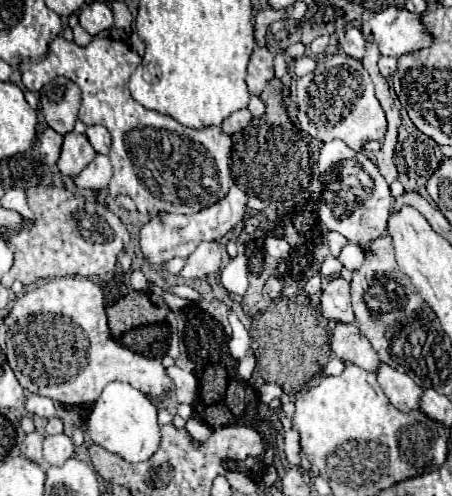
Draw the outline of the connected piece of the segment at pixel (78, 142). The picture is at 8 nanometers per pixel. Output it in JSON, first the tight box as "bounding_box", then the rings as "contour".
{"bounding_box":[58,132,96,178],"contour":[[[70,132],[64,136],[58,168],[64,176],[76,178],[94,160],[94,156],[96,156],[96,152],[90,146],[90,142],[86,140],[86,136]]]}

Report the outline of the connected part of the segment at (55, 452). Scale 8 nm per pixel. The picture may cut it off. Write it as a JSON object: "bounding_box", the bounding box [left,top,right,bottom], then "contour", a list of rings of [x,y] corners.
{"bounding_box":[44,434,74,466],"contour":[[[66,434],[46,436],[46,440],[44,440],[44,460],[48,464],[62,466],[72,456],[74,456],[74,444]]]}

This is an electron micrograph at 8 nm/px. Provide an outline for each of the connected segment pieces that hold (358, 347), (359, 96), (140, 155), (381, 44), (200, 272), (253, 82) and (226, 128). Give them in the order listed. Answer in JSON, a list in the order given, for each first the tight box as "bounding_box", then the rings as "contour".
[{"bounding_box":[330,324,380,374],"contour":[[[336,324],[330,346],[340,360],[356,364],[366,372],[376,374],[380,368],[378,354],[374,352],[366,336],[362,336],[356,324]]]},{"bounding_box":[296,52,386,152],"contour":[[[344,52],[326,56],[310,74],[298,78],[296,94],[300,128],[320,142],[342,140],[348,148],[360,152],[366,142],[382,140],[386,134],[386,116],[374,96],[374,84],[368,72],[360,60]]]},{"bounding_box":[20,36,232,216],"contour":[[[58,36],[52,40],[48,54],[40,62],[22,62],[20,74],[22,74],[22,84],[26,86],[26,90],[32,90],[32,92],[38,92],[46,82],[50,82],[56,76],[66,76],[74,84],[78,84],[78,88],[82,90],[82,106],[80,106],[78,118],[86,126],[102,124],[104,128],[108,128],[112,136],[112,148],[108,154],[114,166],[114,176],[108,186],[110,196],[128,194],[136,202],[138,212],[150,214],[150,216],[158,214],[160,210],[166,210],[166,202],[172,202],[174,206],[178,206],[180,212],[186,206],[188,208],[186,214],[216,204],[220,198],[226,196],[228,188],[232,186],[232,176],[230,176],[232,140],[230,136],[222,136],[220,128],[216,126],[188,128],[176,122],[172,116],[146,110],[142,104],[132,100],[130,90],[128,90],[128,80],[132,72],[138,68],[138,64],[140,64],[140,56],[126,42],[110,40],[110,38],[94,38],[86,48],[82,48]]]},{"bounding_box":[362,8,430,56],"contour":[[[386,8],[362,22],[362,34],[372,34],[382,56],[402,56],[430,44],[430,34],[418,22],[418,14],[398,8]]]},{"bounding_box":[180,242,222,280],"contour":[[[202,242],[186,260],[186,266],[180,270],[180,278],[184,280],[202,280],[210,274],[218,274],[222,264],[220,246],[216,242]]]},{"bounding_box":[246,46,274,94],"contour":[[[260,46],[254,48],[248,62],[248,76],[246,76],[246,84],[252,94],[260,94],[266,82],[274,78],[272,62],[274,62],[274,54],[268,48],[260,48]]]},{"bounding_box":[222,110,252,134],"contour":[[[240,110],[240,112],[234,112],[232,116],[228,116],[224,122],[222,122],[222,132],[224,134],[234,134],[234,132],[240,132],[248,126],[248,122],[252,120],[252,114],[248,110]]]}]

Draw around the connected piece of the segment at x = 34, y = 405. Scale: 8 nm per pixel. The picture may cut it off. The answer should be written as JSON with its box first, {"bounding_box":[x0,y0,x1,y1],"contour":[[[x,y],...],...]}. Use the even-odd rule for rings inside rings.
{"bounding_box":[26,394,56,418],"contour":[[[30,394],[28,396],[26,410],[30,414],[34,414],[34,416],[40,416],[40,418],[52,418],[52,416],[56,416],[54,402],[50,398],[44,398],[44,396],[38,396],[38,394]]]}

